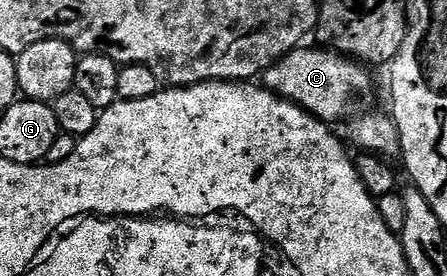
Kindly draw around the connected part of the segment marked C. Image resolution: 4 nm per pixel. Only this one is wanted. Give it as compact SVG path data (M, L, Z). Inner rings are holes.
M330 48L307 49L294 50L280 62L274 62L261 75L262 85L279 97L295 102L302 110L308 110L313 117L335 124L342 116L343 109L354 100L355 94L363 94L370 88L371 78L362 70L364 67L350 57Z

